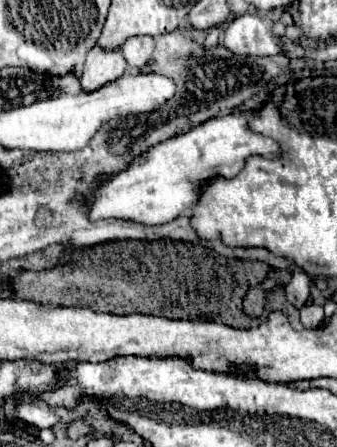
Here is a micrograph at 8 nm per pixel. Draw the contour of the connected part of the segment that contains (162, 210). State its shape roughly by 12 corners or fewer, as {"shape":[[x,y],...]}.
{"shape":[[251,113],[205,121],[97,175],[91,221],[169,223],[215,175],[281,155]]}

